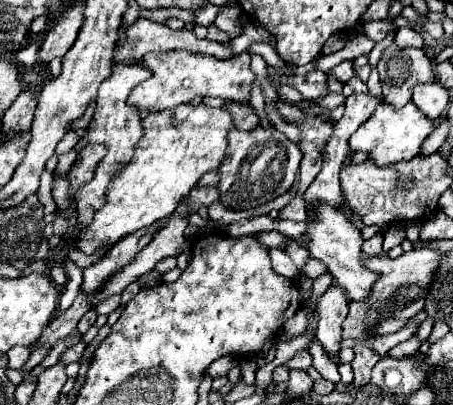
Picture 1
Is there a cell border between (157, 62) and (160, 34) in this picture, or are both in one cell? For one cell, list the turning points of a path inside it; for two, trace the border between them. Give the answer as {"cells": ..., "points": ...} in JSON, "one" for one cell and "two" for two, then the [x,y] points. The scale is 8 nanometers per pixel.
{"cells":"two","points":[[141,62],[148,53],[173,52],[177,50],[195,54],[206,54],[221,60],[231,59],[235,56]]}

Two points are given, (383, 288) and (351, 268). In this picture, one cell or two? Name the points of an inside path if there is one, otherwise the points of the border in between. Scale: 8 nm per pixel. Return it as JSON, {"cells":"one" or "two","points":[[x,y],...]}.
{"cells":"two","points":[[349,300],[361,301],[368,297],[370,289],[374,286],[377,279],[374,271],[362,265],[361,258],[363,256]]}

